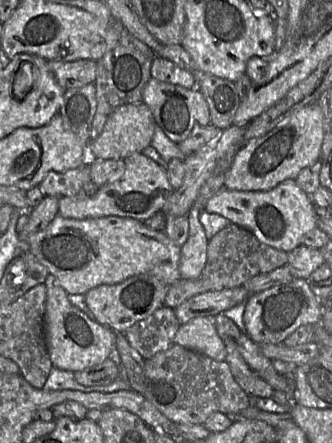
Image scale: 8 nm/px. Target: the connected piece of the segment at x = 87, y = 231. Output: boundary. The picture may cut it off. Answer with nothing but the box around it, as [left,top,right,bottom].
[27,214,181,294]

